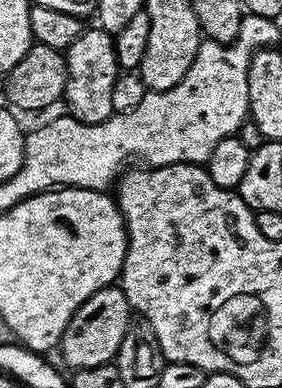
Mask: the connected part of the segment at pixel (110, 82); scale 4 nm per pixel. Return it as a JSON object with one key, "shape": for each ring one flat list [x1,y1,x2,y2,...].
{"shape":[[86,27,71,46,64,49,67,62,67,86,63,97,64,103,69,103,68,115,74,116,81,124,103,122,115,111,113,91,117,88,117,55,115,54,114,33,103,29]]}

